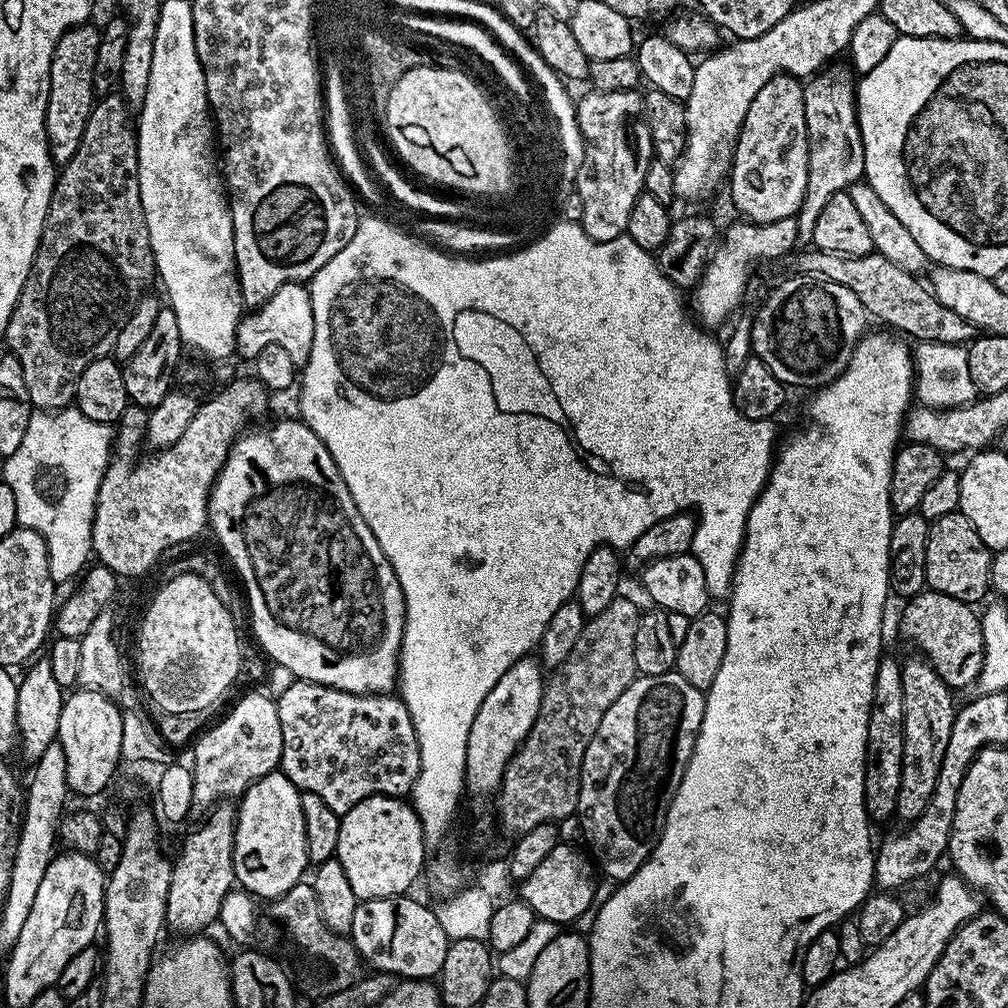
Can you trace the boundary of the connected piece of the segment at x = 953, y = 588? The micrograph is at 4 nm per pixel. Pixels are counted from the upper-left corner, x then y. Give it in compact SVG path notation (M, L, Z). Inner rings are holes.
M957 510L945 514L931 521L928 526L925 585L938 594L950 594L950 598L958 598L958 602L979 605L979 600L990 592L993 555L993 549L988 548L982 538L978 538L974 522L970 522L964 512Z

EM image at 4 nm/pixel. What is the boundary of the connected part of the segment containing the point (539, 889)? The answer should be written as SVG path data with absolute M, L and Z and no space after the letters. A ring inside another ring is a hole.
M559 843L525 880L519 881L519 899L526 901L541 920L559 926L571 925L578 917L593 907L594 879L588 873L589 861L576 853L571 844ZM588 863L588 864L587 864Z

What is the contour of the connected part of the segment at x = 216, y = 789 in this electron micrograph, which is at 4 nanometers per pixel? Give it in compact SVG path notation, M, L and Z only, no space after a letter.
M252 690L249 696L244 696L232 709L228 716L224 716L216 725L200 733L191 749L192 760L190 767L194 778L194 798L192 799L192 812L198 814L211 810L221 802L231 801L233 798L243 796L244 792L258 778L277 771L280 766L282 754L282 726L278 722L278 710L273 697L260 690Z

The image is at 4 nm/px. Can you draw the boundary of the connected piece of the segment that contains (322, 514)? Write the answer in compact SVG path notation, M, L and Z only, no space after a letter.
M293 418L280 420L273 428L251 432L241 435L233 444L228 461L218 474L208 499L208 524L210 532L212 528L217 542L224 547L225 554L232 559L233 566L240 571L240 576L244 579L244 588L248 591L248 604L252 607L252 628L256 631L257 642L264 647L263 655L272 664L286 666L286 670L290 670L297 680L309 680L315 684L325 684L363 696L391 693L398 684L400 643L404 633L404 595L392 569L392 563L388 561L386 554L382 554L382 546L378 546L378 538L374 538L362 514L358 514L358 506L354 506L354 498L350 498L350 490L330 450L326 450L322 438L318 438L314 430L310 430L303 420Z

